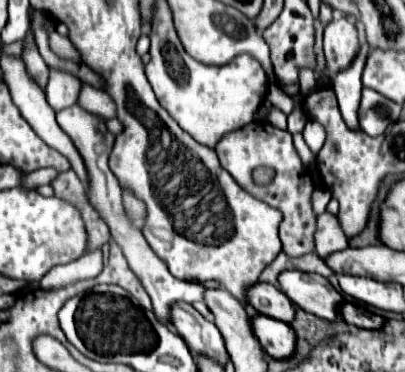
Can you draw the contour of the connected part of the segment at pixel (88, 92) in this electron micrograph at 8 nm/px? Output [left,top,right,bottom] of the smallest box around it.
[78,84,116,118]

